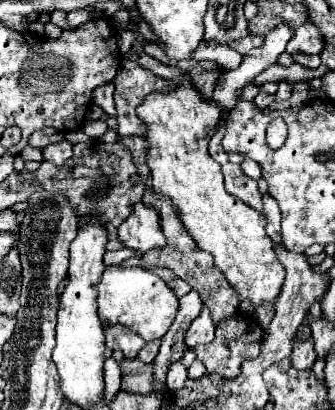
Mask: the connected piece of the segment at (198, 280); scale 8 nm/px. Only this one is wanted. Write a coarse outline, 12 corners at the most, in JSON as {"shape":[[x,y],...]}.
{"shape":[[159,215],[167,239],[145,263],[187,281],[219,325],[239,309],[239,295],[197,249],[179,215]]}

